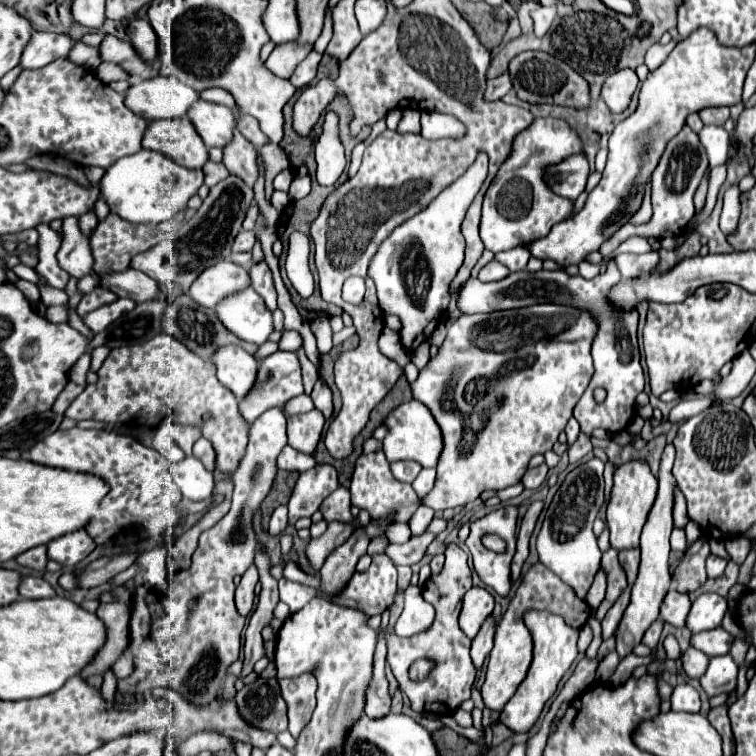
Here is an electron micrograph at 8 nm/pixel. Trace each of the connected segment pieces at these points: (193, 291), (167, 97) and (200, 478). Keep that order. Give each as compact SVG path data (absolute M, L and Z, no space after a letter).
M218 261L216 265L212 265L210 269L204 269L194 279L194 283L188 289L188 295L202 307L214 307L222 297L228 297L230 293L234 293L238 289L244 289L246 285L250 285L250 277L248 277L248 271L244 267L240 267L232 261Z
M162 75L134 83L124 93L126 107L148 121L182 117L198 97L194 89L182 85L176 77Z
M184 457L174 465L174 483L190 501L202 501L212 495L214 475L196 457Z

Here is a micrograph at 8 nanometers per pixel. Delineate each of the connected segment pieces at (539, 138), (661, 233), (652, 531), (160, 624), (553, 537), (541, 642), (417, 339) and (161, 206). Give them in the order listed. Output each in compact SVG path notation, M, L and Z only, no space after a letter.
M536 119L530 129L522 131L514 139L514 149L510 159L502 165L496 179L484 195L480 239L492 253L514 249L522 243L536 241L552 229L552 225L564 221L572 213L572 201L556 195L542 181L546 165L564 161L570 155L582 153L584 143L578 133L562 119Z
M686 125L676 137L672 137L668 141L664 155L660 157L660 163L658 163L658 167L652 173L652 209L654 209L652 219L648 223L644 223L644 225L632 225L630 222L622 225L622 229L618 229L610 239L601 245L599 252L610 255L630 235L656 237L656 239L682 235L686 225L688 225L688 221L694 217L692 197L694 197L702 177L704 177L706 167L708 167L706 151L702 149L702 145L698 141L698 135Z
M666 445L660 461L658 471L658 495L656 501L648 513L646 525L642 529L640 537L640 549L642 549L642 561L638 569L638 579L632 587L632 599L628 609L624 611L622 621L618 623L618 629L614 633L616 637L616 651L620 657L626 657L632 653L632 649L642 641L642 635L646 633L648 625L658 619L658 609L662 605L662 597L666 595L666 589L670 587L670 575L668 575L668 555L670 555L670 533L672 533L672 507L674 507L674 491L676 491L676 479L672 475L676 450L674 445Z
M272 407L266 413L262 413L252 425L250 425L250 437L246 455L240 461L238 471L234 473L234 493L232 493L232 507L230 511L208 531L200 533L198 549L192 555L192 565L186 571L180 571L172 577L168 589L162 593L160 601L150 605L150 613L142 617L140 621L140 635L136 635L130 641L130 649L136 657L136 671L118 681L118 689L122 693L136 693L146 695L152 691L152 687L172 687L178 691L184 699L188 699L194 705L210 705L226 677L226 667L238 659L240 655L240 633L244 629L244 617L238 615L234 605L234 575L244 575L244 571L254 563L256 553L256 539L252 531L252 515L258 511L258 505L264 501L266 491L270 491L270 485L276 477L276 457L286 445L286 417L280 407Z
M590 459L582 465L578 465L574 471L570 471L564 479L564 483L560 485L558 493L554 495L542 529L538 533L536 539L536 549L540 555L540 561L554 573L558 573L558 577L562 577L562 581L566 581L576 593L578 597L586 597L592 579L596 575L596 571L600 569L600 549L596 545L596 537L592 533L592 523L600 511L602 499L604 499L604 463L600 459Z
M526 613L526 627L530 629L534 639L534 659L526 679L522 681L514 697L506 703L500 715L500 721L514 733L528 733L534 727L546 701L556 693L560 679L564 677L564 673L570 669L570 665L578 655L578 649L576 649L578 629L568 627L562 621L562 617L552 613Z
M472 165L458 181L446 187L420 213L398 225L378 247L370 261L368 277L376 285L376 295L384 313L398 315L402 321L402 343L414 351L438 325L450 303L450 283L464 261L464 237L460 225L470 201L486 179L486 165Z
M140 149L130 157L122 157L118 163L110 165L100 179L102 199L108 203L110 213L122 217L130 223L164 223L176 213L186 209L186 203L200 185L204 183L202 169L186 169L170 161L158 151Z

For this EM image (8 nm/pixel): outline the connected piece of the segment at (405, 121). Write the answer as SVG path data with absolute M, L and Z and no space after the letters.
M406 109L406 115L402 117L402 125L398 125L398 133L420 133L420 111L418 109Z

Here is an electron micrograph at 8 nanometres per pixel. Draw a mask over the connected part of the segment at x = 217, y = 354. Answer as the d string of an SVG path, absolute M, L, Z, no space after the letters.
M222 345L212 353L218 381L226 385L236 397L242 397L250 385L254 385L254 371L258 363L240 345Z

